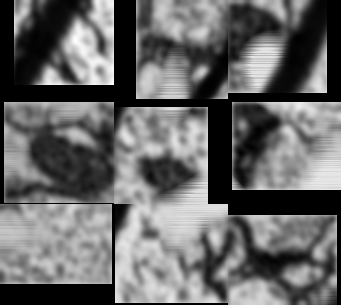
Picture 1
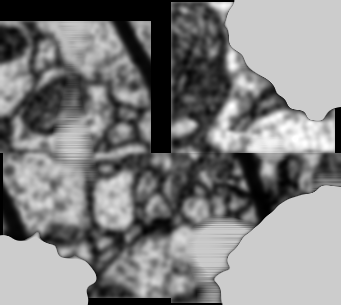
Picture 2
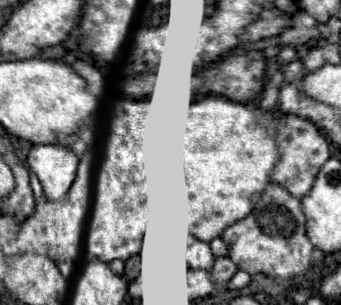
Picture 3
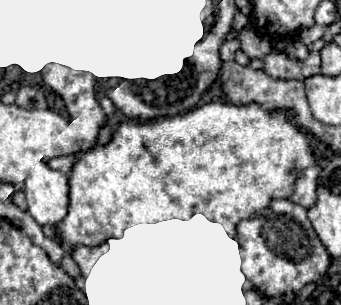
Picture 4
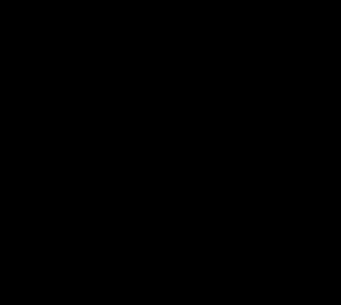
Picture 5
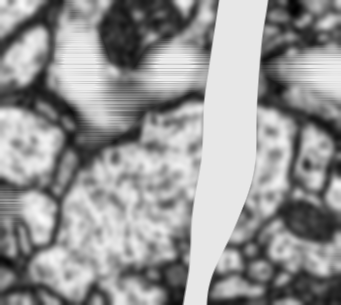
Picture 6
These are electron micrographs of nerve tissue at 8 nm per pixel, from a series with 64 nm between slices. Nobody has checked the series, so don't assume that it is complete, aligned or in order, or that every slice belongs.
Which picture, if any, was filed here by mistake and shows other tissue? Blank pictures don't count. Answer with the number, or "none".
1

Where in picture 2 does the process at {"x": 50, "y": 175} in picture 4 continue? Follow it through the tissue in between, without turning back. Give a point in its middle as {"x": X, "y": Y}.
{"x": 111, "y": 198}

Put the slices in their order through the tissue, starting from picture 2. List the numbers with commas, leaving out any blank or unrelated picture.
2, 4, 6, 3

